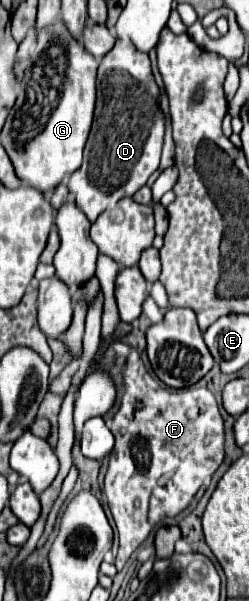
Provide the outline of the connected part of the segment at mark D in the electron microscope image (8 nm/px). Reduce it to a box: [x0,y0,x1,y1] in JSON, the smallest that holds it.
[69,40,165,222]

